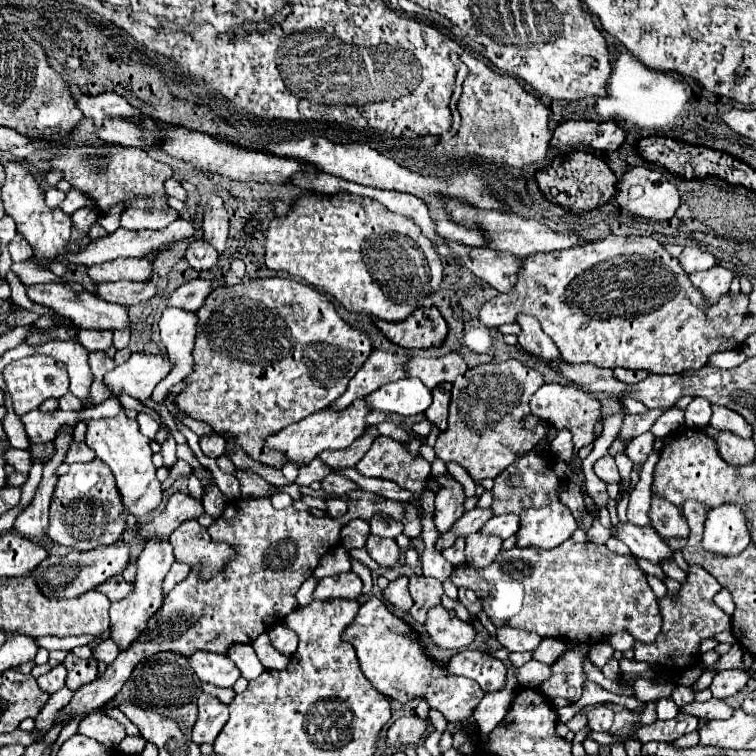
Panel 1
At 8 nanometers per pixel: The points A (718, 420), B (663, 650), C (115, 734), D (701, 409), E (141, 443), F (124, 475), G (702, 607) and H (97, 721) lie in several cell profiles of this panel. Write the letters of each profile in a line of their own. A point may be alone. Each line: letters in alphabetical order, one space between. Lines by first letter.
A
B G
C H
D
E F

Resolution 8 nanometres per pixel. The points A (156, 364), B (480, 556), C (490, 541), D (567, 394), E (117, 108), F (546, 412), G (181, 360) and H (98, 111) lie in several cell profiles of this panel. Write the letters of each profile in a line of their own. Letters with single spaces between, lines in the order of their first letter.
A
B C
D F
E H
G

